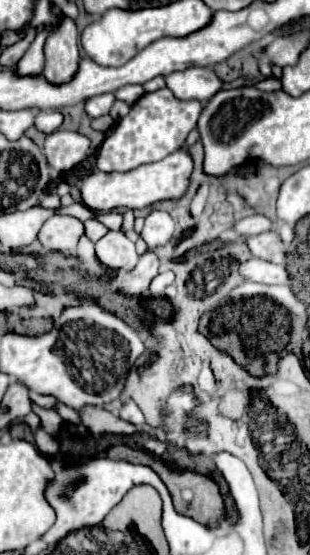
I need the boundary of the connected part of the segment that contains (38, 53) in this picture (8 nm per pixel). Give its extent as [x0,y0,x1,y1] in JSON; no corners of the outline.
[16,28,48,74]

